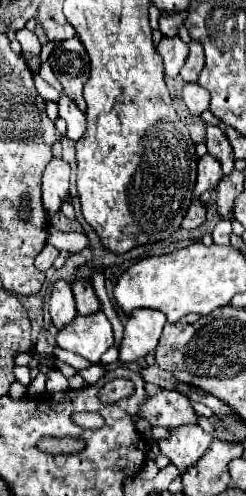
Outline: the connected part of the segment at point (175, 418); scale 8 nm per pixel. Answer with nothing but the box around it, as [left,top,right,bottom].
[143,389,197,427]

